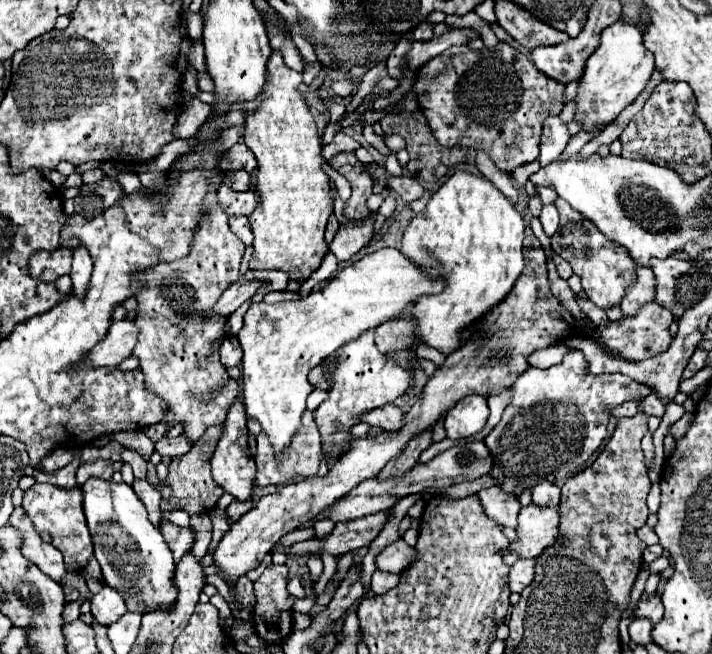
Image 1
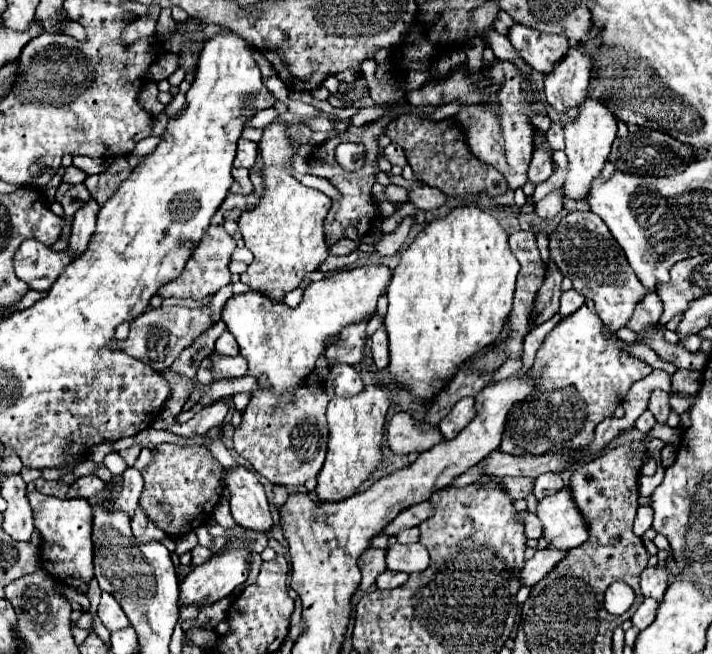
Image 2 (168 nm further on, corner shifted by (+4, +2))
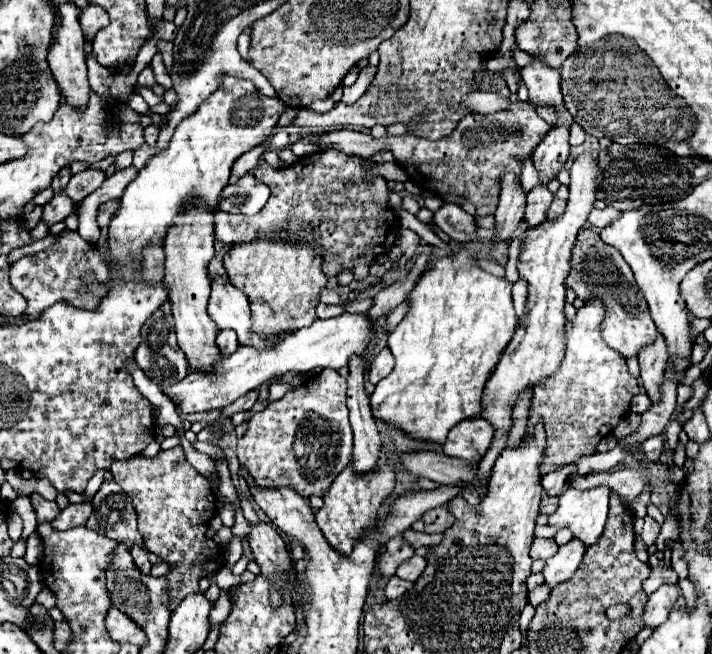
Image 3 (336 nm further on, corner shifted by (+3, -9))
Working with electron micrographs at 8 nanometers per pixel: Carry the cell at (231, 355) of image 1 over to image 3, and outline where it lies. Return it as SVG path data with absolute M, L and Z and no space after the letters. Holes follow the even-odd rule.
M221 330L217 334L217 346L221 350L221 356L231 356L239 348L235 332L233 330Z

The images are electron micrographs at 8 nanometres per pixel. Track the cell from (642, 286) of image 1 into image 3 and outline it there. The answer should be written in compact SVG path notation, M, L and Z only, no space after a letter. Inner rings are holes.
M657 334L655 342L649 344L647 348L641 348L639 352L639 366L641 366L641 380L645 386L645 392L649 394L651 402L659 400L659 382L661 376L665 372L665 364L667 364L667 344L665 338L661 334Z

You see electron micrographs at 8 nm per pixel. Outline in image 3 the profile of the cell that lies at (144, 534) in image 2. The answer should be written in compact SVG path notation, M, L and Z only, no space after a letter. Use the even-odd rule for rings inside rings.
M133 546L133 548L131 548L131 554L133 554L133 560L135 560L135 566L137 566L143 574L149 574L149 570L151 570L149 552L147 552L143 546Z

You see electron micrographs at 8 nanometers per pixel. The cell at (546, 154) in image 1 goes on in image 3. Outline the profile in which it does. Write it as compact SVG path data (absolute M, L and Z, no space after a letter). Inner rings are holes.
M537 184L527 194L527 210L525 210L525 222L533 228L545 222L545 212L553 200L553 194L545 184Z

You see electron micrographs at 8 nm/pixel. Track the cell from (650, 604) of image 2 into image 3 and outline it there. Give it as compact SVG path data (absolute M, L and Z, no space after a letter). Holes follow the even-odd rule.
M661 586L657 592L653 592L649 596L645 612L643 612L645 626L651 626L651 628L661 626L667 620L679 594L681 594L681 590L677 586Z

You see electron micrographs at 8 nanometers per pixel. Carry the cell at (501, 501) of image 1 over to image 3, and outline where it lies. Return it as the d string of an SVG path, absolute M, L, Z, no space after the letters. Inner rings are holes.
M535 538L531 546L531 558L551 558L557 552L557 542L553 538Z

